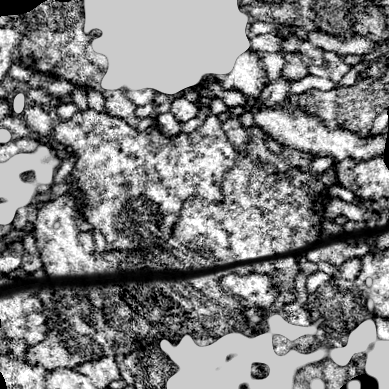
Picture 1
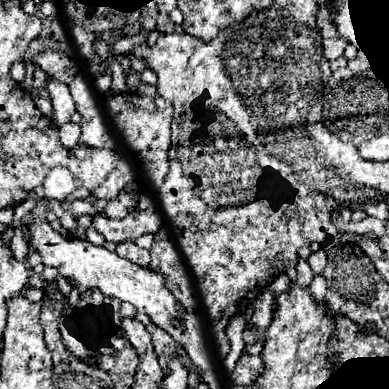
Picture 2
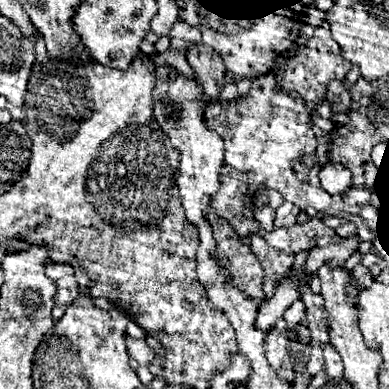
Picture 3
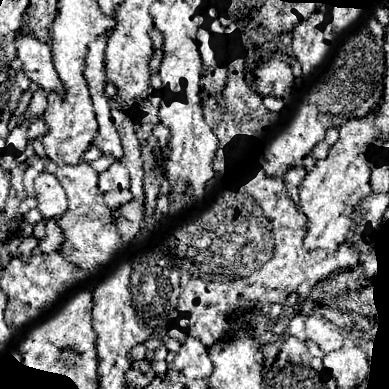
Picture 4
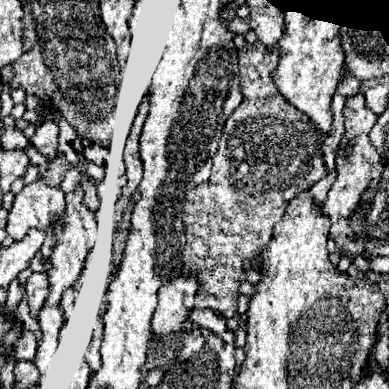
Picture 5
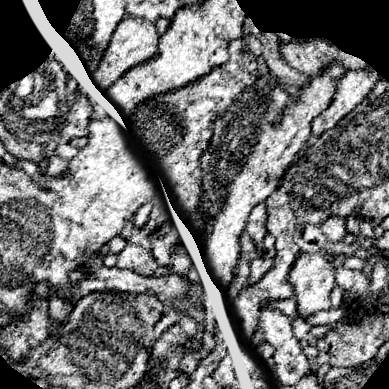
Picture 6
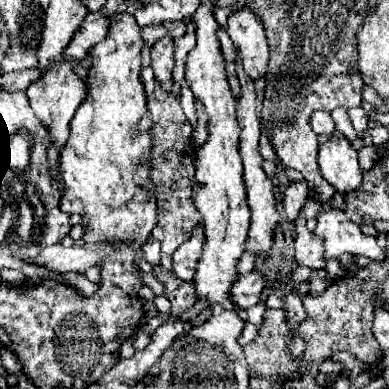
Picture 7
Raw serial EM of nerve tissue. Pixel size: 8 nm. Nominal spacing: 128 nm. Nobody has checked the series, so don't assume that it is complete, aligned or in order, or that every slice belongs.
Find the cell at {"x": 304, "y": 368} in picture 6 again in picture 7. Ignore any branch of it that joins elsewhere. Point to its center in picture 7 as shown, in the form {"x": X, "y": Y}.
{"x": 340, "y": 235}

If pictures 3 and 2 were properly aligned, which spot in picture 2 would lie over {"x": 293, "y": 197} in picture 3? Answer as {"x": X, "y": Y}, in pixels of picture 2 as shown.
{"x": 104, "y": 189}

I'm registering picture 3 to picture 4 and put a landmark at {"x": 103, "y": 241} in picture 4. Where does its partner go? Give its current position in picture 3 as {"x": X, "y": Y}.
{"x": 277, "y": 153}

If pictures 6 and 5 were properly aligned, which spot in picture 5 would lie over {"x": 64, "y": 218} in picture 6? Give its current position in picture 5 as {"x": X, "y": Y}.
{"x": 295, "y": 303}

